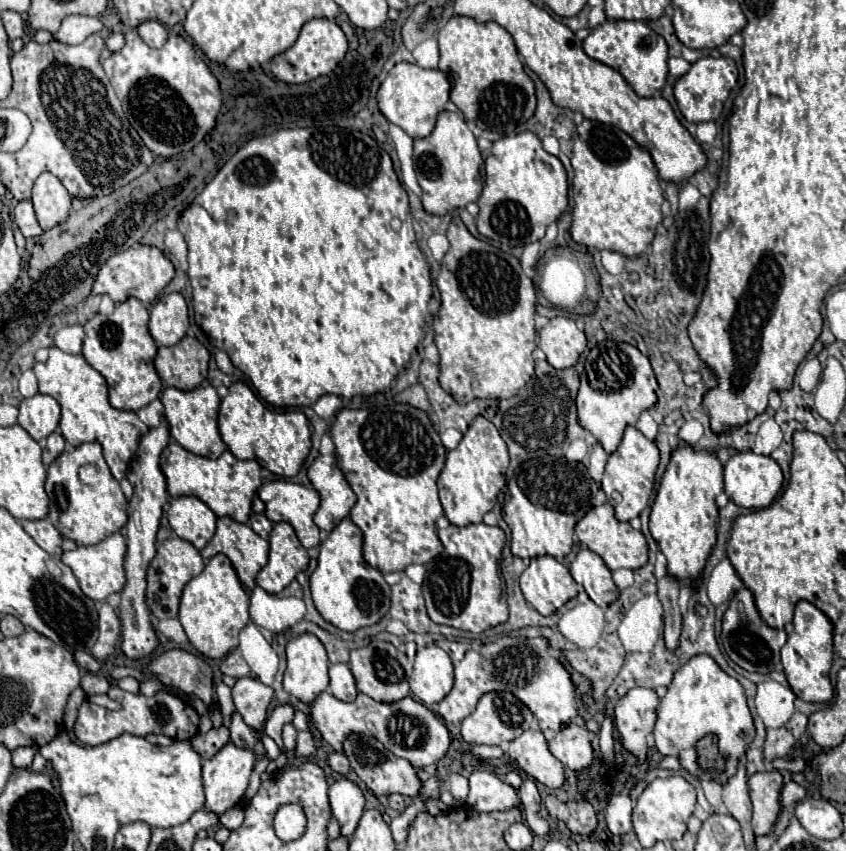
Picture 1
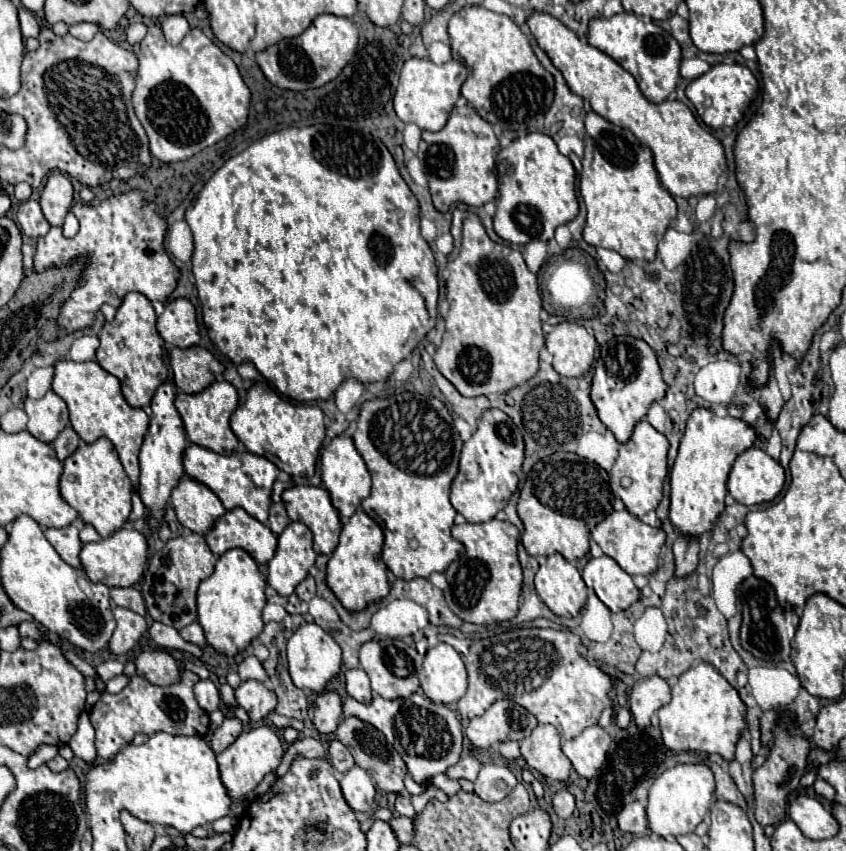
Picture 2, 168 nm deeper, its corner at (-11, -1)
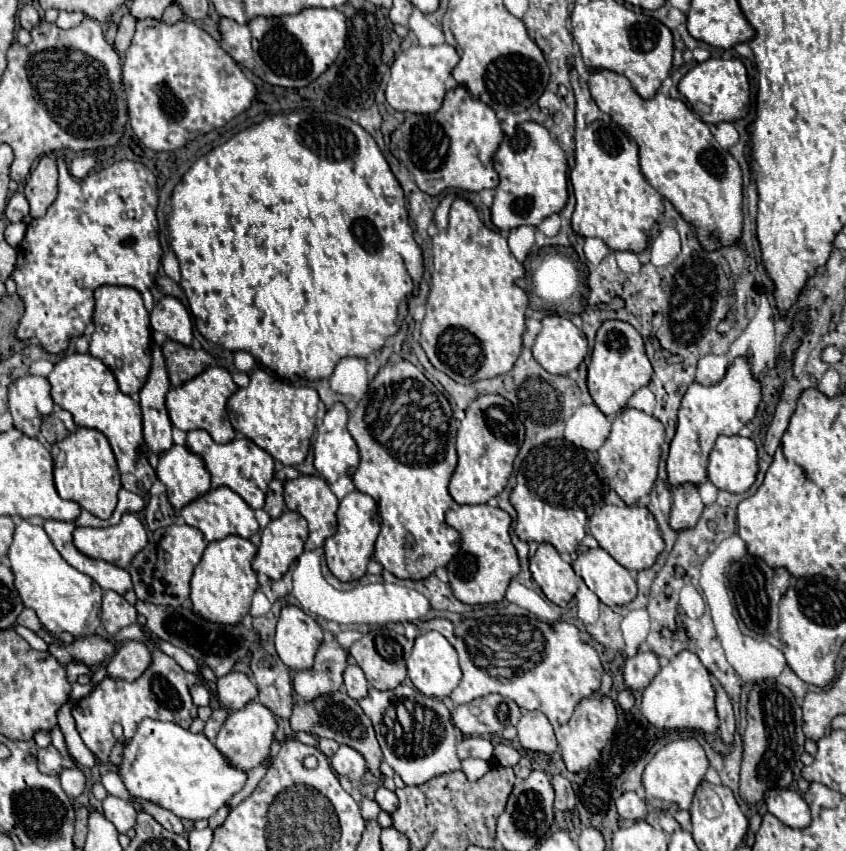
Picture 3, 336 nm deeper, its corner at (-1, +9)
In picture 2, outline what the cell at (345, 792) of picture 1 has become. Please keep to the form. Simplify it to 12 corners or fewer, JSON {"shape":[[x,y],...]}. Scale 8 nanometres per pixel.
{"shape":[[354,764],[340,776],[352,810],[370,810],[376,788]]}

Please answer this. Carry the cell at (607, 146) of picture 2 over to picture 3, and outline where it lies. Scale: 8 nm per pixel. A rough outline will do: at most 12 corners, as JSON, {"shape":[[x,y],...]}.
{"shape":[[576,94],[572,228],[642,252],[664,212],[638,144]]}

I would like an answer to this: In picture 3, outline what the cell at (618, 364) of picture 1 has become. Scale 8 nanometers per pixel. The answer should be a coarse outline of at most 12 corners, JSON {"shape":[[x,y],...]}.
{"shape":[[606,320],[588,390],[610,418],[652,378],[640,332]]}

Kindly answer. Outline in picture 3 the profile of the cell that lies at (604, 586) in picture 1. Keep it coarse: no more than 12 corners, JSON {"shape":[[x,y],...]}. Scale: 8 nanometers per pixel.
{"shape":[[604,548],[574,562],[606,606],[630,604],[636,582]]}

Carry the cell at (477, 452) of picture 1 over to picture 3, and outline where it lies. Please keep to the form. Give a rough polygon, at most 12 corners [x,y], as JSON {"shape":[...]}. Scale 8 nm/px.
{"shape":[[478,396],[456,436],[456,504],[486,504],[512,474],[524,426]]}

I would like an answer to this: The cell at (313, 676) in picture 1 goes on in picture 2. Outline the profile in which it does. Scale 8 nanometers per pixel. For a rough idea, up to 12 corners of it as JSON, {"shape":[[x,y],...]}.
{"shape":[[318,624],[288,640],[298,688],[322,692],[342,666],[340,646]]}

